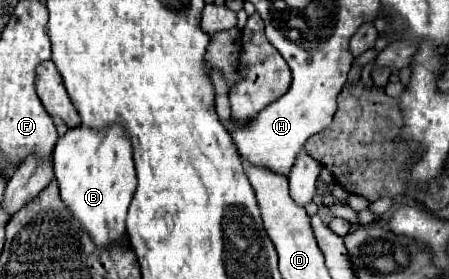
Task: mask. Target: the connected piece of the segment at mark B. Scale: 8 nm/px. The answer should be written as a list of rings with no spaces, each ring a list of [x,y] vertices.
[[[75,126],[69,128],[65,136],[61,136],[53,148],[53,164],[55,164],[55,178],[61,188],[61,198],[67,202],[69,210],[75,212],[75,218],[83,222],[83,228],[91,234],[97,246],[109,246],[111,242],[119,240],[125,234],[125,216],[131,204],[137,178],[133,166],[133,148],[129,136],[123,132],[123,126],[105,126],[103,130],[93,130],[89,126]]]

